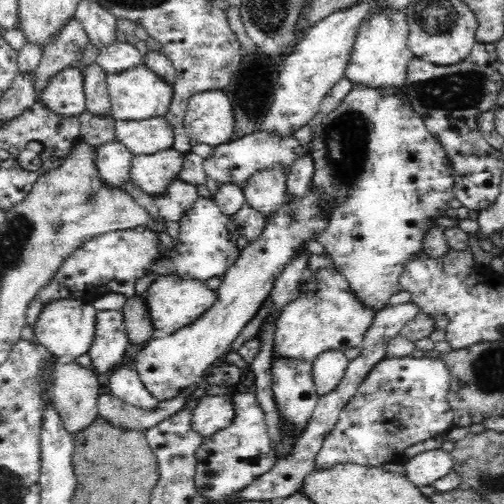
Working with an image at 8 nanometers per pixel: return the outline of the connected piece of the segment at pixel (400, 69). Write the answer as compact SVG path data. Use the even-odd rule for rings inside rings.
M378 10L368 12L364 22L356 32L356 42L352 48L345 78L353 84L364 84L371 88L403 88L407 78L407 68L415 58L407 46L409 24L406 12L402 10Z

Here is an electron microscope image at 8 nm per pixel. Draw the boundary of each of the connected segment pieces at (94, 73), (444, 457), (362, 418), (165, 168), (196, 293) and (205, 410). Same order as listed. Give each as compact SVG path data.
M88 64L84 75L85 110L98 116L112 117L110 95L107 91L108 74L97 64Z
M443 449L418 453L410 460L403 461L405 475L414 486L431 486L453 470L451 454Z
M386 356L362 381L358 390L343 406L339 419L325 438L315 458L316 469L327 469L338 463L380 467L401 460L403 452L413 444L443 435L453 427L454 413L447 401L451 384L446 363L440 357Z
M166 148L150 155L134 155L131 160L131 181L142 190L157 195L179 178L184 153Z
M172 275L158 277L145 293L145 303L151 323L156 330L162 330L168 335L192 324L214 304L217 298L217 290L210 290L204 282L192 279L182 280Z
M230 393L204 395L192 410L192 430L204 439L211 437L233 423L234 413Z

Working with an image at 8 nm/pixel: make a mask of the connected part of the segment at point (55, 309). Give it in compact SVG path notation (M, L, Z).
M60 299L50 301L42 307L33 326L38 344L46 347L52 355L76 358L89 352L96 326L97 308L80 299Z

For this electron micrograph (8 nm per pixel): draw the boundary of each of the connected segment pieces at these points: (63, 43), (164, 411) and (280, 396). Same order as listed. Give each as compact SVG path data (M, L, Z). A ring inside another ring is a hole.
M72 18L62 26L56 40L46 44L41 62L34 72L36 103L39 102L40 93L46 89L52 76L56 76L58 72L69 67L69 65L71 66L73 62L82 59L82 54L88 43L88 36L80 22Z
M198 383L191 384L178 396L170 400L159 401L157 407L150 410L134 407L104 389L98 395L97 409L99 416L106 419L114 427L146 431L152 426L160 424L162 420L170 418L180 408L184 408L186 401L196 388L198 388Z
M276 357L271 361L271 371L273 374L272 392L274 393L274 404L280 419L286 423L284 426L284 440L280 442L280 454L277 458L286 457L295 445L295 440L307 426L308 419L312 416L317 400L320 396L315 389L313 381L313 363L302 359L292 359L292 357Z

